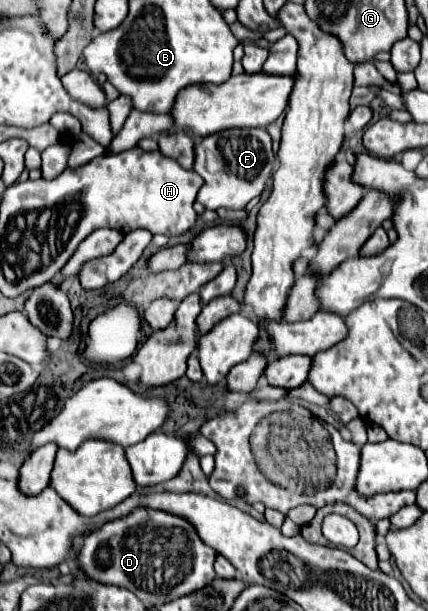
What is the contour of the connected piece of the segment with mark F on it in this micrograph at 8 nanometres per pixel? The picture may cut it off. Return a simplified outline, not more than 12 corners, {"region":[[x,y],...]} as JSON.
{"region":[[265,128],[195,144],[197,200],[243,210],[265,190],[275,154]]}

